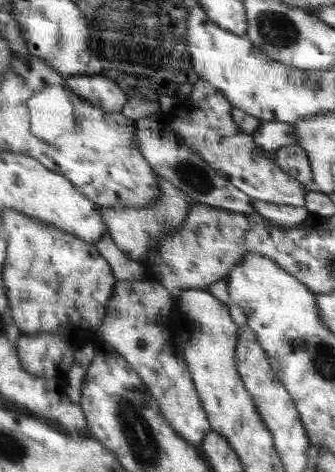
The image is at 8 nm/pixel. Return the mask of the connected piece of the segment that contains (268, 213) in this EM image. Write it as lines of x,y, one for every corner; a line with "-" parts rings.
252,199
255,212
265,217
274,225
297,227
311,214
304,206
278,205
272,202

